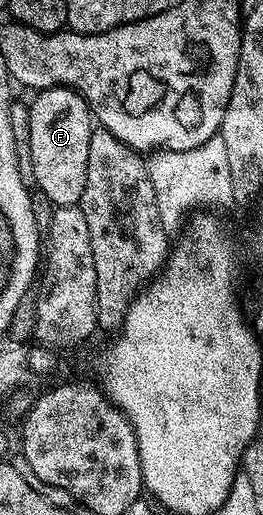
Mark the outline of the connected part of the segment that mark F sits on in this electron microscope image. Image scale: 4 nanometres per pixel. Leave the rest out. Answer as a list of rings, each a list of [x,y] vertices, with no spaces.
[[[66,86],[38,91],[28,105],[30,112],[30,155],[33,159],[33,174],[36,189],[47,195],[56,206],[78,206],[85,192],[85,180],[89,168],[89,140],[93,129],[93,115],[87,102],[78,90]]]

